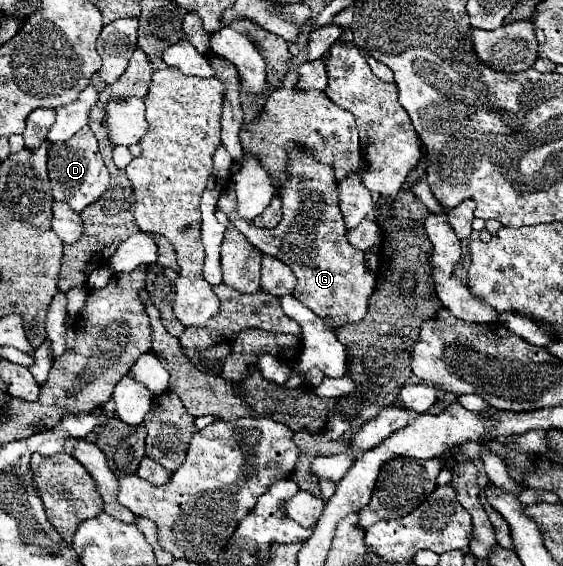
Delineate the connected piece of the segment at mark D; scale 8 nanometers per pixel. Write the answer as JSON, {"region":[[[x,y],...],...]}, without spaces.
{"region":[[[88,125],[82,127],[72,139],[50,145],[48,177],[50,177],[50,185],[52,185],[52,197],[56,201],[66,201],[76,213],[80,213],[84,207],[96,203],[104,195],[104,191],[108,191],[110,173],[98,151],[96,137]]]}

